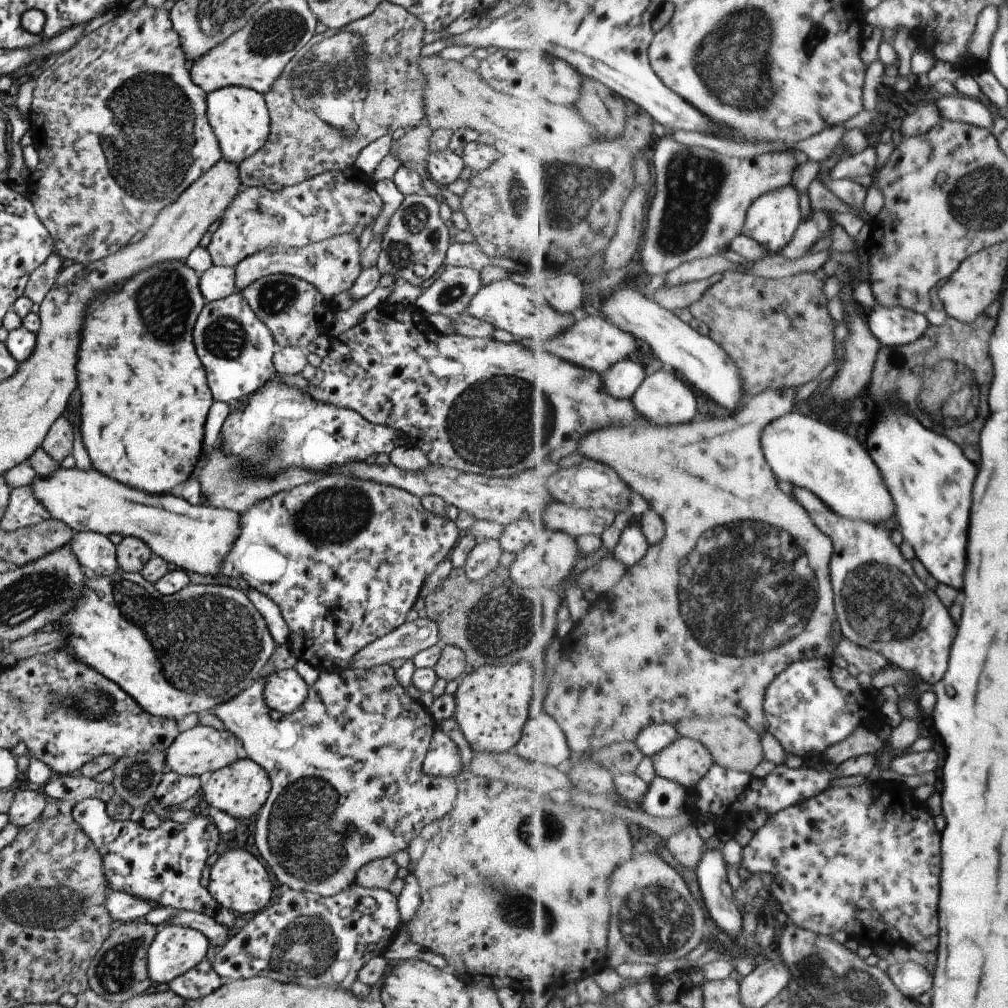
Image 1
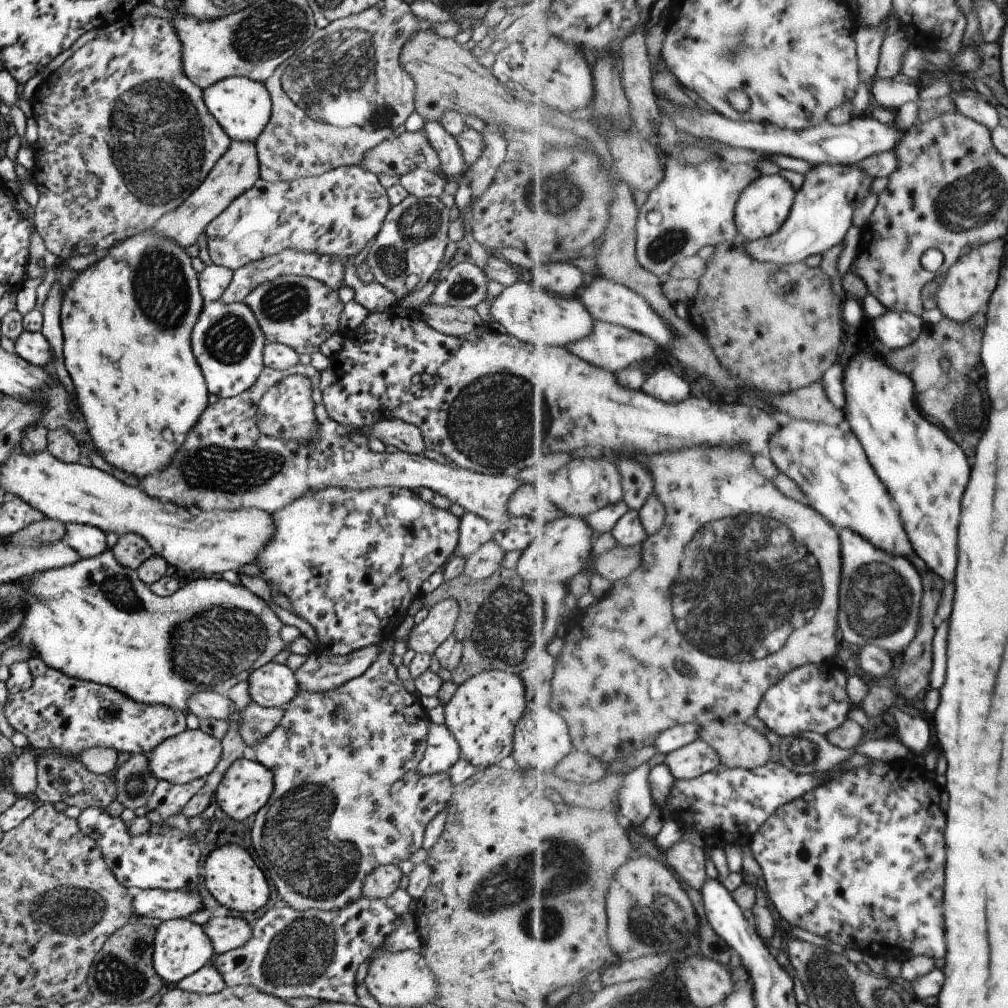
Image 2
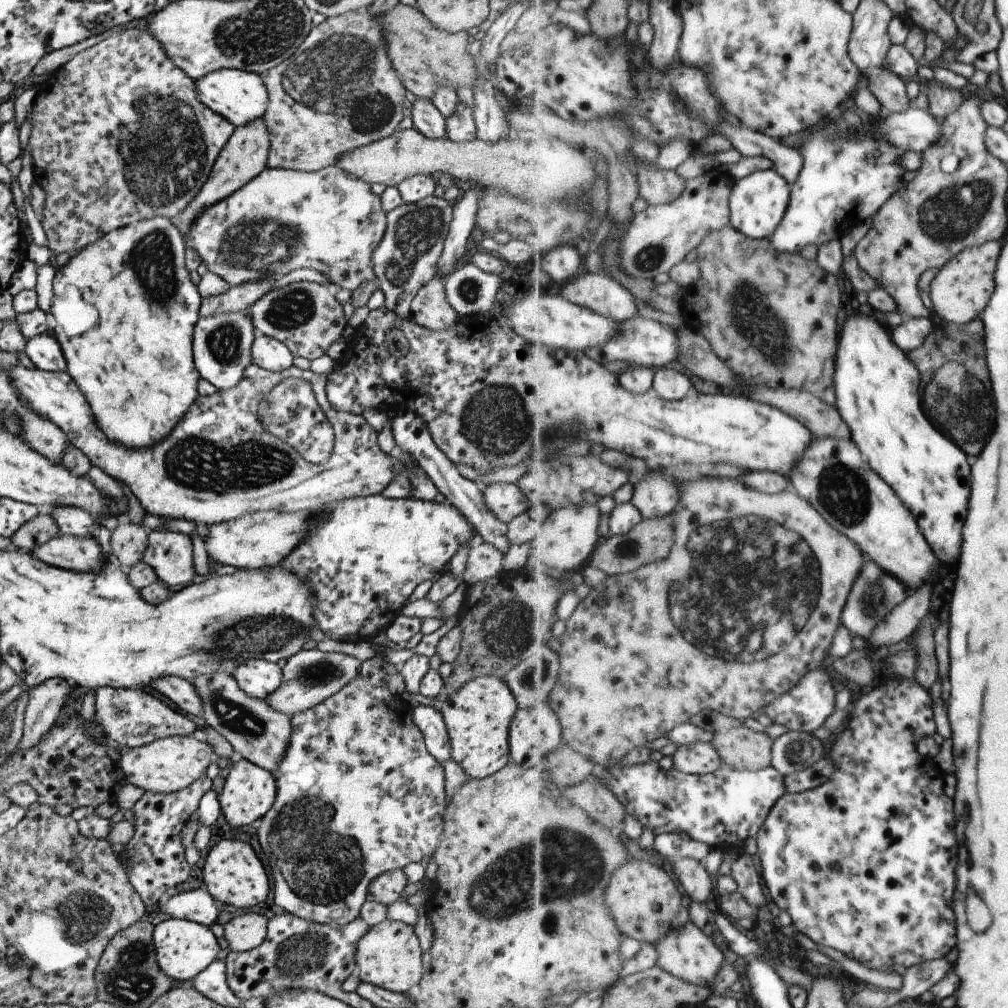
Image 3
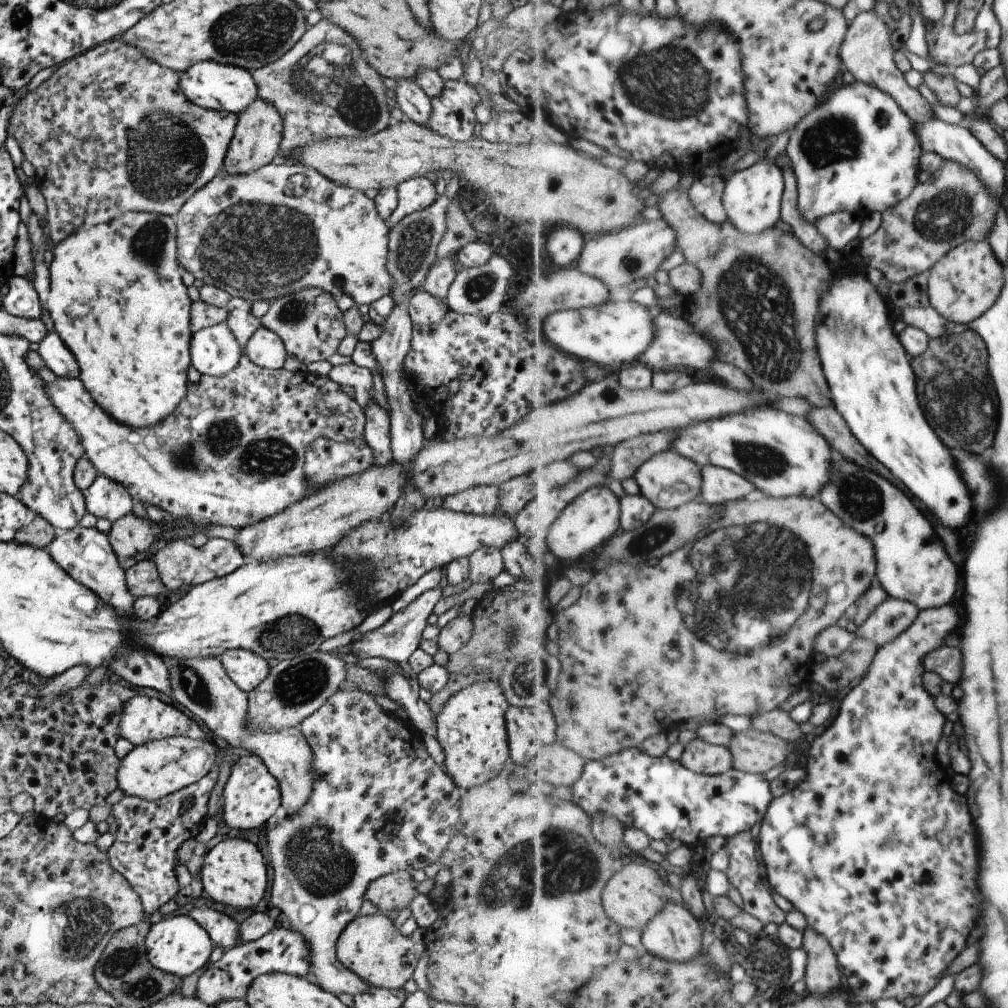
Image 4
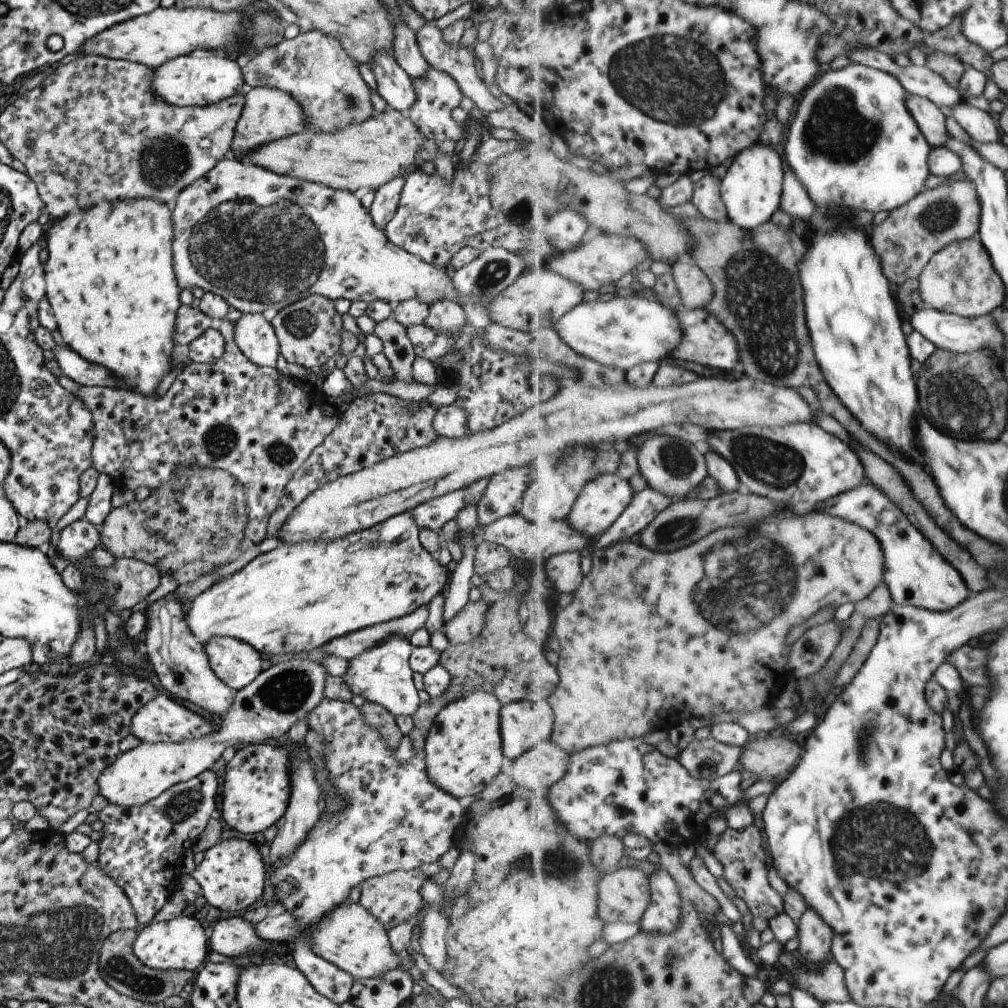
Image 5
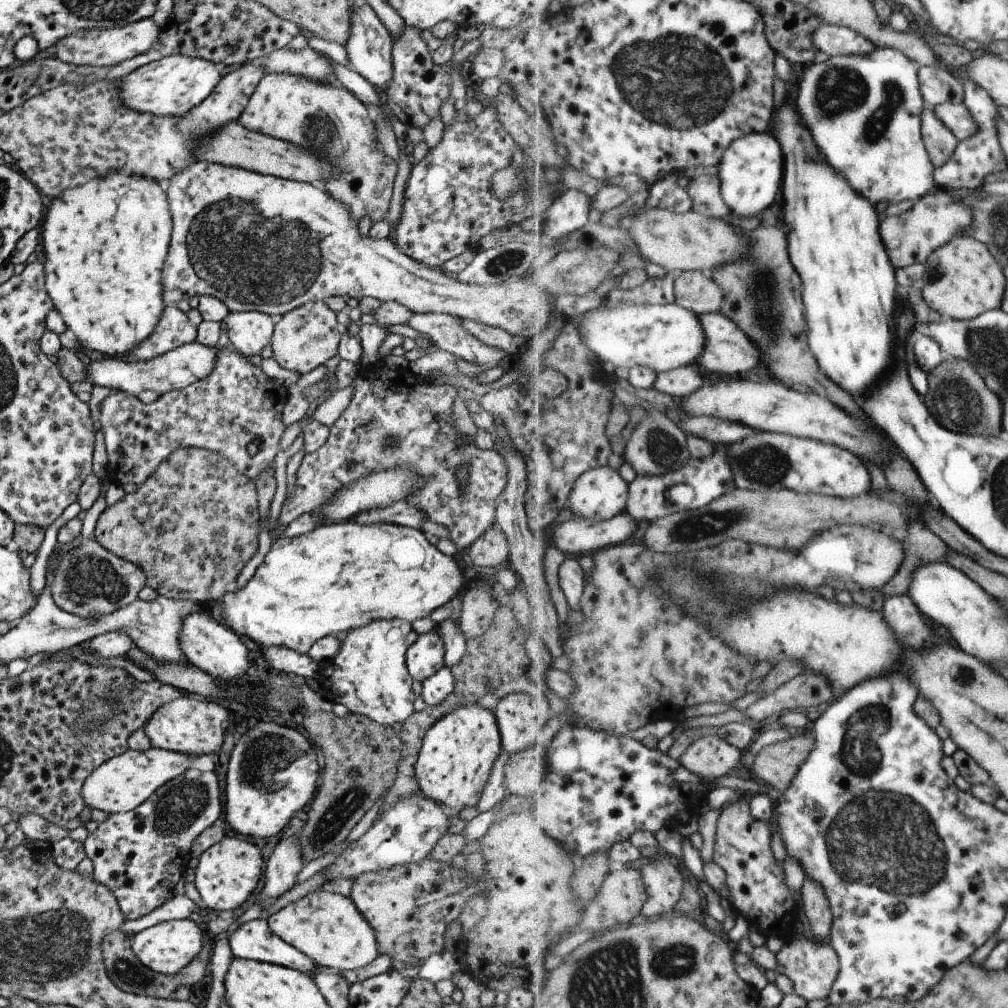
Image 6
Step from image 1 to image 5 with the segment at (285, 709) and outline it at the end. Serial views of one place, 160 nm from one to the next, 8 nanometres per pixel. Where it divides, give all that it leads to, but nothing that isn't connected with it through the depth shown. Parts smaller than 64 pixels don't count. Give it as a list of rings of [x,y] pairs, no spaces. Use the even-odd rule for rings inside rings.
[[[211,637],[202,644],[209,668],[233,692],[249,684],[261,672],[262,655],[242,640]]]

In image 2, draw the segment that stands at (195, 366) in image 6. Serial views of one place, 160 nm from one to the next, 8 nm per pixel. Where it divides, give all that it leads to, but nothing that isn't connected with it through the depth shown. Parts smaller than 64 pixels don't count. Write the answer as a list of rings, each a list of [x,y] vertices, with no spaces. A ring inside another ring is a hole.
[[[21,331],[14,340],[14,350],[18,357],[32,365],[44,367],[52,360],[52,349],[40,331]]]

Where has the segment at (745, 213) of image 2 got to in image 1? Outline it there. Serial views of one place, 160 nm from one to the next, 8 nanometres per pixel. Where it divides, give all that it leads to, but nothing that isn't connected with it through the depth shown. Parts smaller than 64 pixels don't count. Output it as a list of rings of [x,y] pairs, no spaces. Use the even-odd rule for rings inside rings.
[[[787,185],[757,198],[749,207],[743,234],[758,240],[768,252],[779,253],[794,239],[801,221],[804,219],[799,208],[799,192],[793,185]]]

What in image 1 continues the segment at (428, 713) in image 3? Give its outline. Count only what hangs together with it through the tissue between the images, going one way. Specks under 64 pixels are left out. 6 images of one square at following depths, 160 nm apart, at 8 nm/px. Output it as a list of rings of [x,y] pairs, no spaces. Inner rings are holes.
[[[434,730],[422,760],[422,773],[430,777],[456,778],[460,768],[457,745],[441,731]]]

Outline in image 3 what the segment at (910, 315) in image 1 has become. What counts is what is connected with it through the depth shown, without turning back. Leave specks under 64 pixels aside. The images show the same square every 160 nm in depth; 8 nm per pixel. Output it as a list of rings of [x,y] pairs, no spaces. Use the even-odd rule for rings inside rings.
[[[906,317],[895,330],[891,331],[891,334],[897,346],[910,353],[923,347],[935,329],[931,318]]]

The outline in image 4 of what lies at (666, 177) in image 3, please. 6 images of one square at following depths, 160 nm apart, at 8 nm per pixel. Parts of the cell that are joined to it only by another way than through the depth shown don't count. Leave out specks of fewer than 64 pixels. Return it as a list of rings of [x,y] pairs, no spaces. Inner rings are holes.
[[[680,186],[665,194],[657,206],[669,226],[676,231],[677,247],[685,260],[697,266],[704,276],[702,287],[687,298],[689,317],[685,318],[704,335],[707,332],[711,334],[711,339],[719,346],[719,360],[731,363],[751,376],[756,388],[763,389],[769,396],[807,398],[809,394],[822,394],[831,399],[830,384],[824,375],[816,337],[820,300],[831,278],[826,259],[817,256],[793,232],[771,227],[762,233],[751,234],[739,230],[729,220],[711,222],[698,212]]]

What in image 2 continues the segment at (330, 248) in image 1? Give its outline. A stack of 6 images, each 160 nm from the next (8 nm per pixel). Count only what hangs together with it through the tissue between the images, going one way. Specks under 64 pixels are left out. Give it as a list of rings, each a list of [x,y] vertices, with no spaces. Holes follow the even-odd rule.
[[[285,249],[234,270],[229,286],[221,293],[218,301],[223,304],[241,303],[245,296],[260,284],[271,282],[277,277],[285,275],[309,277],[322,282],[326,287],[337,290],[341,284],[343,272],[344,268],[336,258],[320,255],[319,253],[304,253],[293,249]]]

